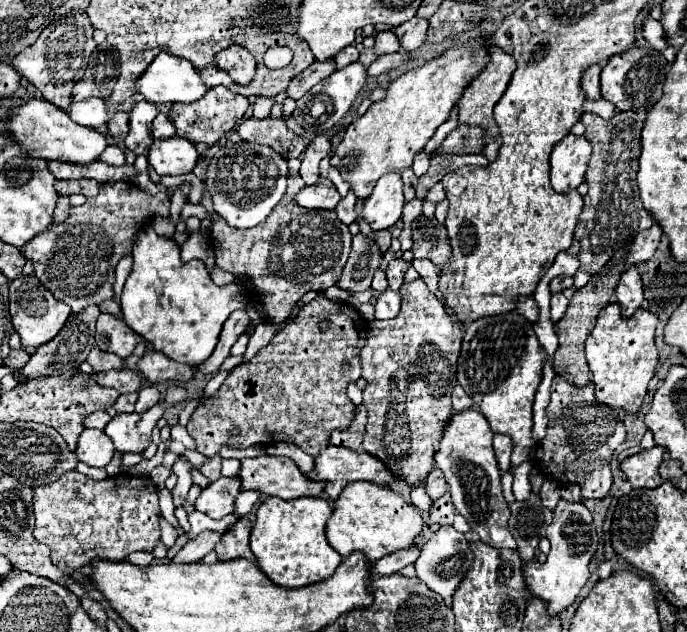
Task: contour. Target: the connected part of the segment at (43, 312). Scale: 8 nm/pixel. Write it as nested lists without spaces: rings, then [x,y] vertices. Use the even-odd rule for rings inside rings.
[[[18,277],[10,283],[10,315],[12,315],[12,325],[16,333],[20,335],[22,347],[32,349],[48,343],[58,335],[58,331],[64,327],[66,319],[70,317],[72,309],[66,303],[60,303],[50,295],[36,277]]]

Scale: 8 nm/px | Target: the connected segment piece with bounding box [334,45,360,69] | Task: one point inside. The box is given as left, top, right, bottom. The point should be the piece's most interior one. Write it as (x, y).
(348, 54)

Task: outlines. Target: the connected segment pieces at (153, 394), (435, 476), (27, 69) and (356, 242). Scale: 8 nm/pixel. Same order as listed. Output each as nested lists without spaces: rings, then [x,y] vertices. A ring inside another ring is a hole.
[[[144,387],[140,389],[140,397],[136,401],[136,413],[144,413],[150,407],[154,407],[160,401],[160,391],[158,387]]]
[[[436,467],[428,479],[426,479],[426,493],[432,497],[432,499],[440,499],[444,493],[448,491],[448,483],[444,481],[444,473]]]
[[[86,13],[66,15],[66,17],[50,23],[34,45],[30,45],[22,53],[18,53],[16,59],[12,59],[12,67],[28,83],[32,83],[46,101],[50,101],[56,107],[66,111],[72,103],[72,87],[82,79],[84,69],[88,65],[88,57],[96,49],[92,31],[94,31],[94,27],[88,23]]]
[[[358,233],[352,239],[352,251],[340,279],[336,281],[336,287],[348,293],[366,291],[372,283],[374,271],[380,267],[380,259],[382,255],[378,245],[370,237],[364,237],[362,233]]]

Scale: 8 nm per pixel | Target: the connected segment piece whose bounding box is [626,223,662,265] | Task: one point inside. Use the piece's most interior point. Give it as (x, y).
(644, 245)

